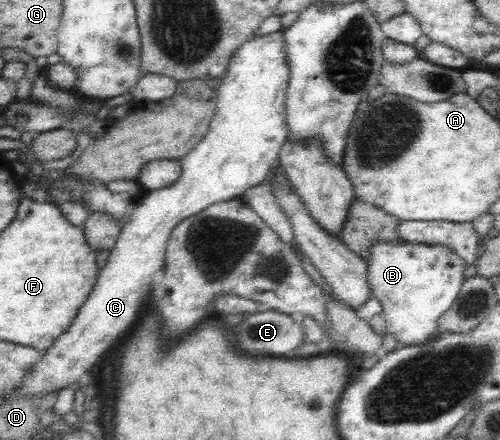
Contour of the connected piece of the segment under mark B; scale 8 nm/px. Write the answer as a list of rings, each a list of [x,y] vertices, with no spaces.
[[[379,242],[370,244],[366,263],[366,284],[370,295],[382,305],[386,332],[391,332],[399,346],[422,344],[440,333],[438,319],[458,299],[464,271],[469,264],[458,252],[444,244]]]

